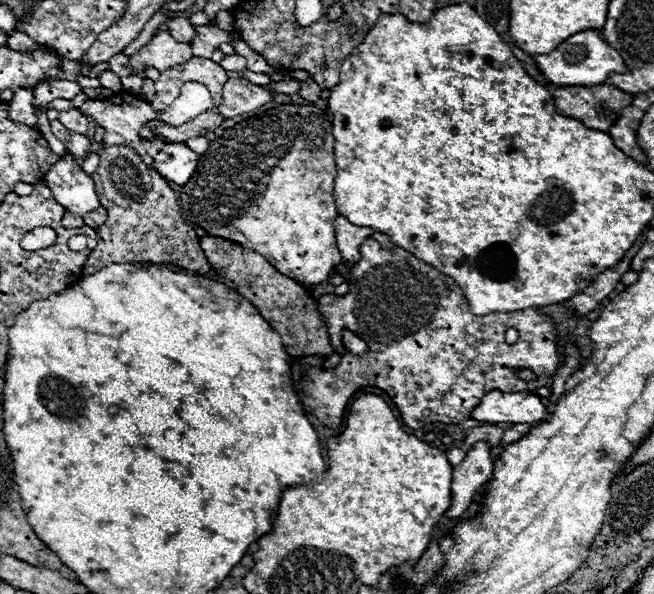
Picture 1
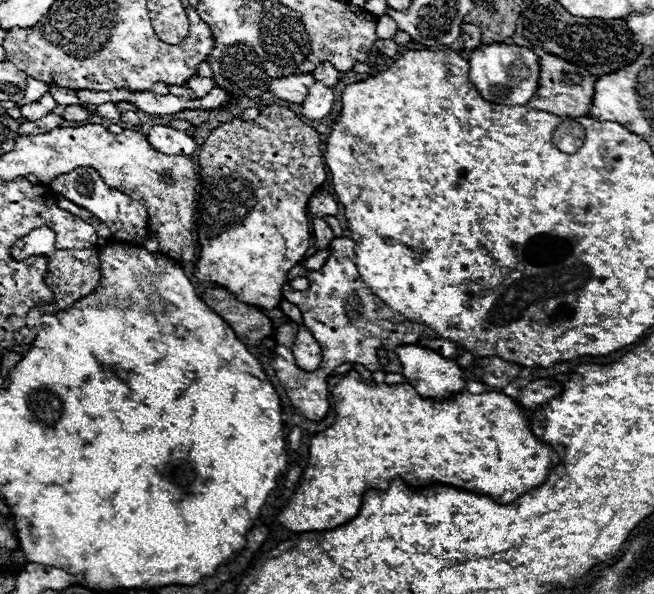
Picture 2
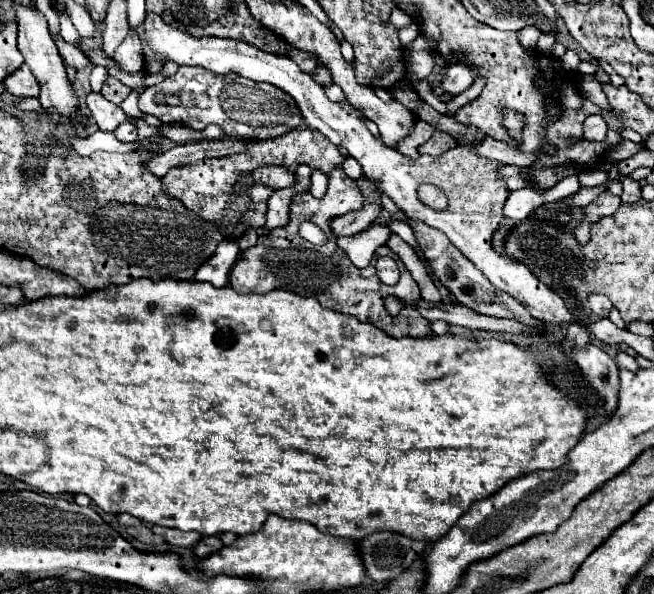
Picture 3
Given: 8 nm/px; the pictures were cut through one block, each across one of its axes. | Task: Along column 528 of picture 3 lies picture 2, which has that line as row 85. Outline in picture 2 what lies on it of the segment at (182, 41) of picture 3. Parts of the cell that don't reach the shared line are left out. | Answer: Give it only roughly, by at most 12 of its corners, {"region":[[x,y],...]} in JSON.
{"region":[[286,76],[272,80],[270,90],[282,100],[302,104],[316,78]]}

